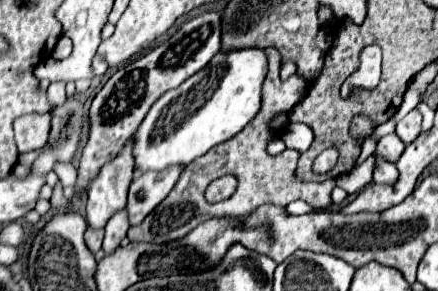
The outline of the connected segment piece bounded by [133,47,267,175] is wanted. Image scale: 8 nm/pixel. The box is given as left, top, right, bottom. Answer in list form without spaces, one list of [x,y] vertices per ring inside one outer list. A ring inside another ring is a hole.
[[[239,49],[217,53],[207,67],[197,71],[177,89],[161,95],[139,125],[133,143],[135,173],[165,171],[171,165],[189,165],[211,147],[239,133],[261,107],[261,83],[267,75],[263,49]]]

